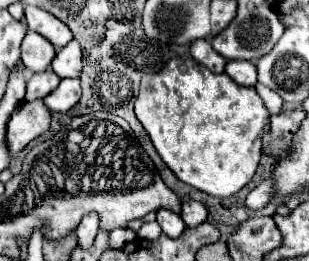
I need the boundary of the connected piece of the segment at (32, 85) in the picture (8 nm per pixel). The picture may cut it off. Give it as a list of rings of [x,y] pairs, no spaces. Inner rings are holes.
[[[46,69],[44,73],[34,73],[26,83],[26,101],[44,99],[48,93],[56,89],[58,83],[60,83],[60,77],[52,69]]]

